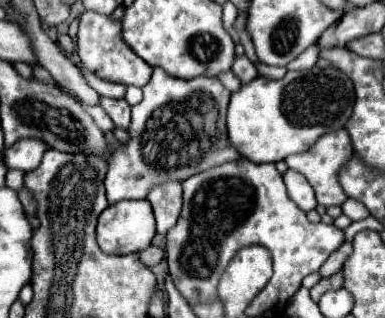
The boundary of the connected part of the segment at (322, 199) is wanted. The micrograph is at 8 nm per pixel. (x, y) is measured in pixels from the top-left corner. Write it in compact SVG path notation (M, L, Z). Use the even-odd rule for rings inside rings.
M339 129L339 131L331 131L331 133L323 135L307 153L297 153L297 155L287 157L287 165L289 165L289 169L295 169L295 171L299 171L307 177L307 181L315 189L315 197L317 197L319 205L331 207L331 205L343 205L345 199L347 199L341 185L339 185L339 181L337 181L337 173L339 173L341 165L351 155L353 155L351 137L347 135L345 129Z

